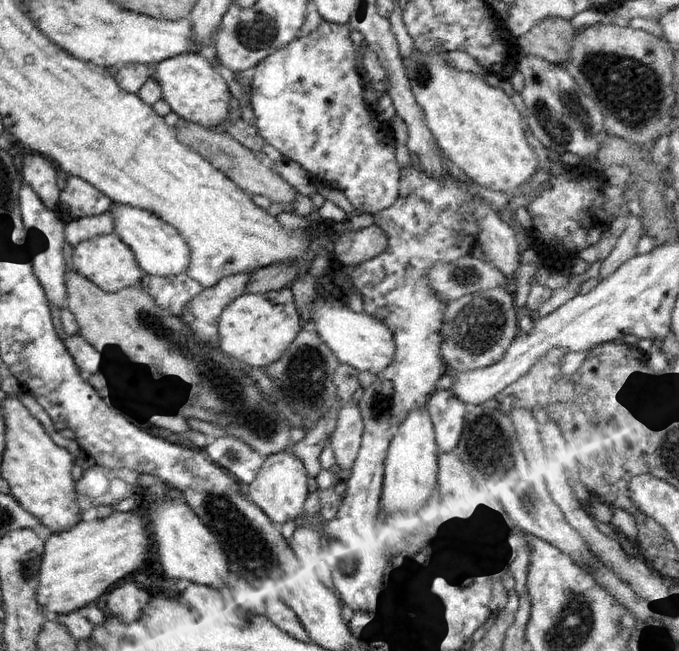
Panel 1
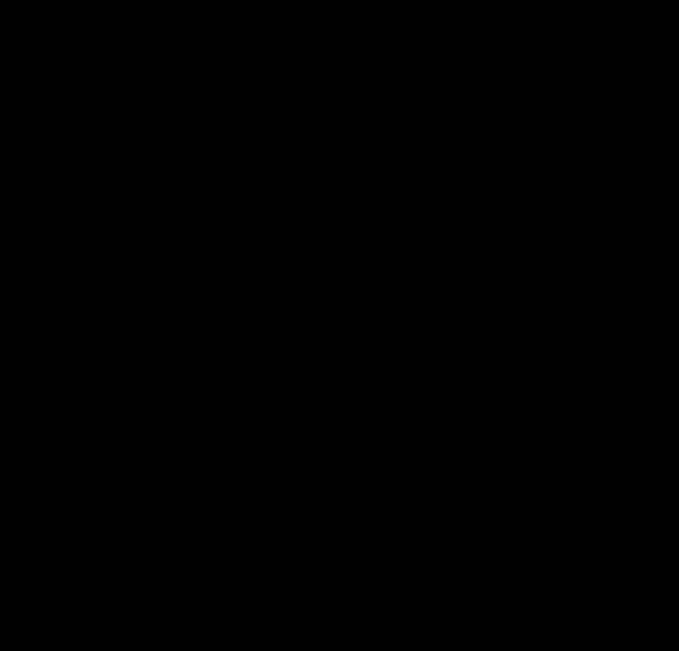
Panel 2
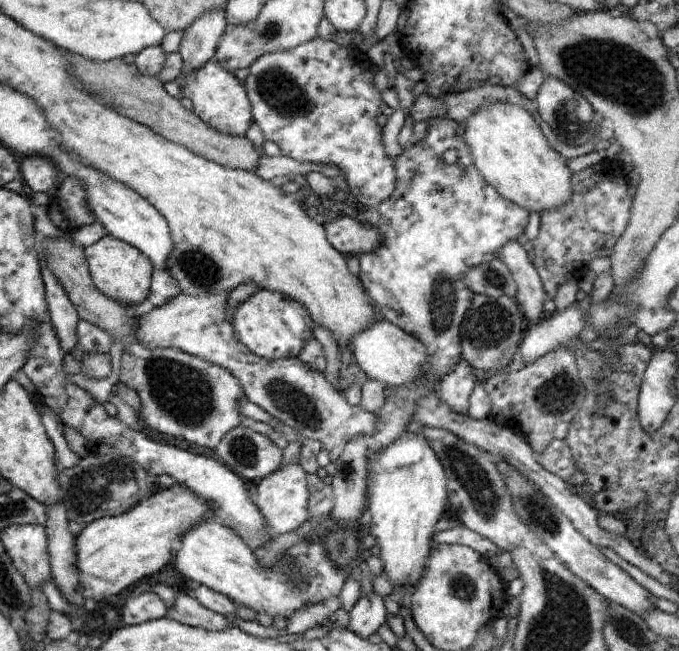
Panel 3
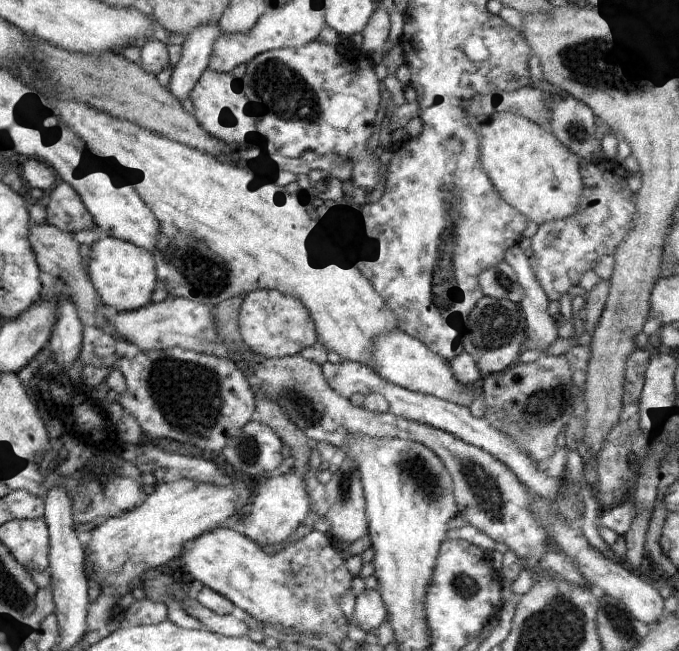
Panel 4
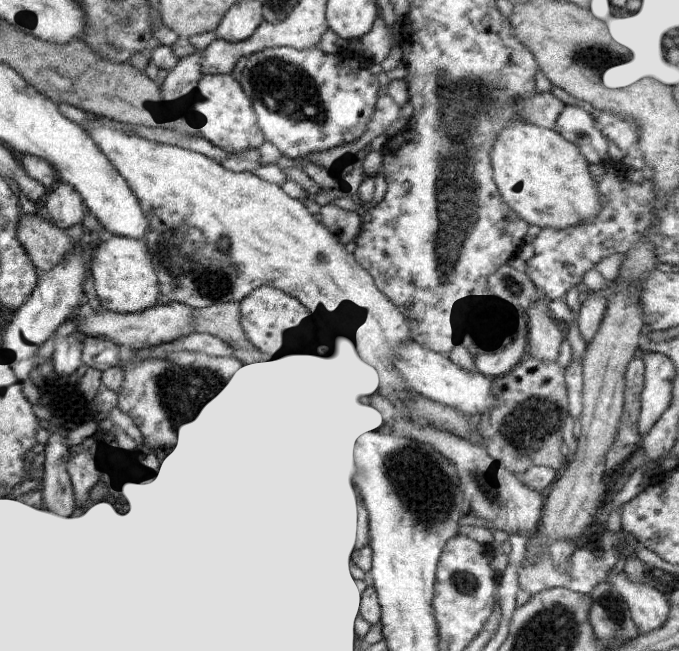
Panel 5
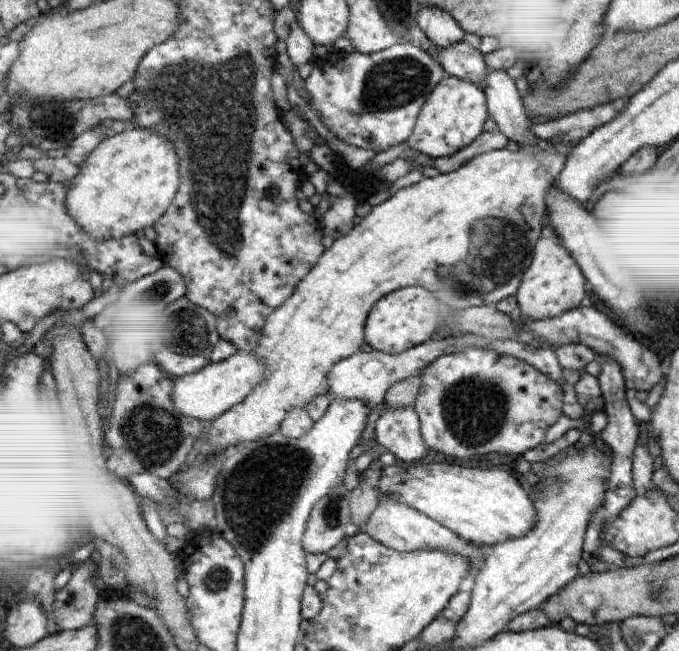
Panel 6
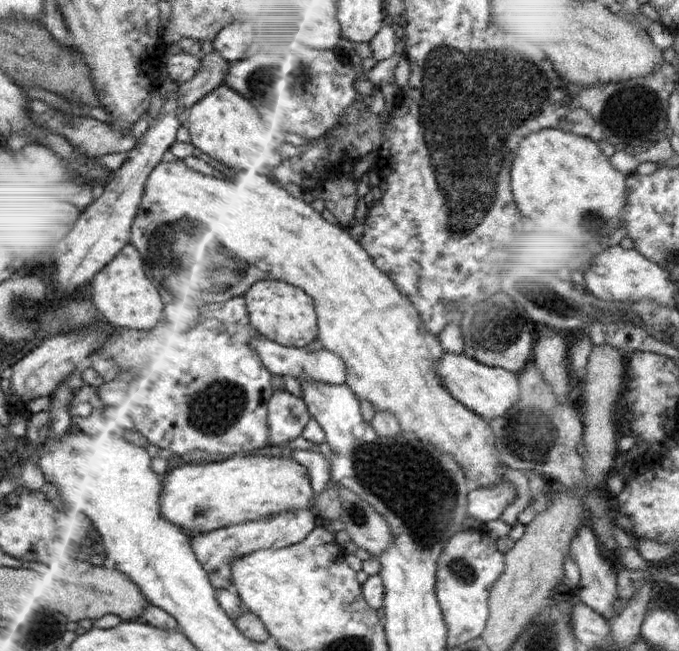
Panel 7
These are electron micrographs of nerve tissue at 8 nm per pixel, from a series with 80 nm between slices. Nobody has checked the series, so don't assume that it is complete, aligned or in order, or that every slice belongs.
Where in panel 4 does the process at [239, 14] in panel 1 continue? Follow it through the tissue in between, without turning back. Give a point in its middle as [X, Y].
[299, 23]

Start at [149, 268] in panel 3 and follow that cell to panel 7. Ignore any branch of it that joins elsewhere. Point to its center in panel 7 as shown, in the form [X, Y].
[123, 294]

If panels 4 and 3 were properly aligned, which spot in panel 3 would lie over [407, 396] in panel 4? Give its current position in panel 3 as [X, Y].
[407, 396]

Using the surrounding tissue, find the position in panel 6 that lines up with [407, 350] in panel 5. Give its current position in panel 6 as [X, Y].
[271, 350]

